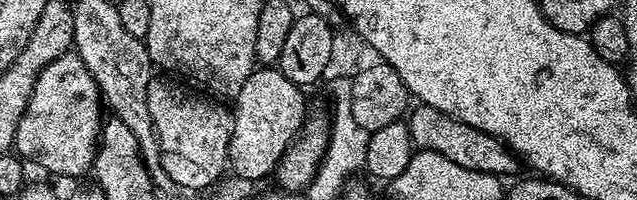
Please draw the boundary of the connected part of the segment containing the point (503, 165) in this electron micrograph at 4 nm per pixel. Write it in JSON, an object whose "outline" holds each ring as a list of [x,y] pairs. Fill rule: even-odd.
{"outline":[[[416,104],[410,110],[406,123],[412,146],[416,150],[445,155],[445,159],[453,159],[453,163],[458,163],[461,167],[469,167],[469,171],[492,173],[495,177],[503,179],[506,178],[506,173],[515,173],[519,165],[521,166],[520,158],[507,148],[501,138],[477,131],[477,127],[469,127],[469,123],[461,123],[461,119],[453,119],[453,115],[445,115],[437,111],[437,107]]]}

